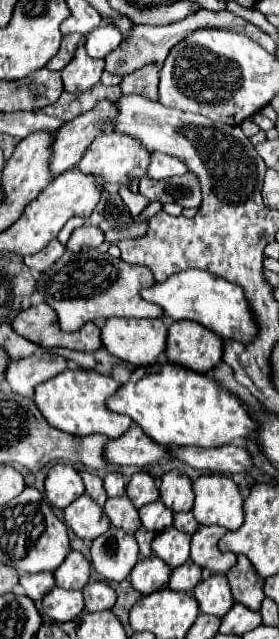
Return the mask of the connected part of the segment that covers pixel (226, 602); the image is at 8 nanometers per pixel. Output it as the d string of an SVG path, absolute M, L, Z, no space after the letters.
M212 574L208 580L202 580L194 588L194 596L200 604L200 612L214 614L218 618L222 618L234 604L228 578L222 574Z

